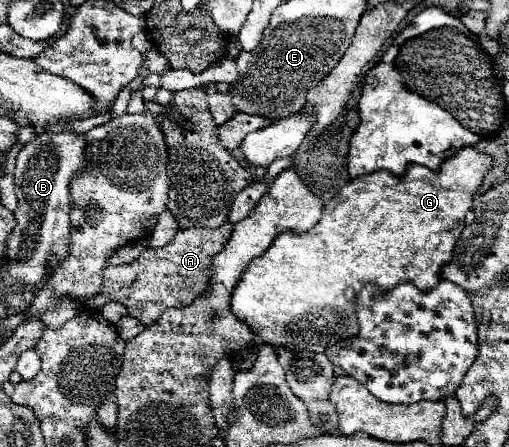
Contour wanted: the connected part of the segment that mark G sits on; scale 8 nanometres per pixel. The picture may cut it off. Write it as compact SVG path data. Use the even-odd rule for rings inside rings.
M465 146L461 148L461 152L457 152L453 158L445 160L441 164L441 168L437 172L425 168L425 166L417 166L417 164L411 164L407 168L407 172L401 176L395 176L387 170L379 170L379 172L373 172L373 174L365 174L365 176L357 176L353 178L349 184L345 184L345 188L341 188L341 192L329 200L325 204L325 210L323 210L323 218L319 224L315 224L311 230L303 232L303 234L295 234L295 232L281 232L273 244L269 246L269 250L261 256L257 256L247 268L245 272L241 274L241 278L237 280L235 288L233 288L233 296L231 296L231 312L241 320L245 322L259 338L259 344L269 344L273 348L285 348L285 350L307 350L307 352L325 352L327 348L331 348L333 344L341 342L341 340L347 340L347 338L353 338L357 336L359 332L359 326L357 326L357 294L359 290L367 284L367 282L373 282L373 284L399 284L399 282L407 282L411 280L419 290L431 290L441 278L439 278L439 270L451 262L453 258L453 248L465 228L465 214L467 210L471 210L473 206L473 196L475 192L479 190L481 182L483 182L483 176L487 174L487 170L491 168L491 156L483 154L483 152L475 152L473 146Z

